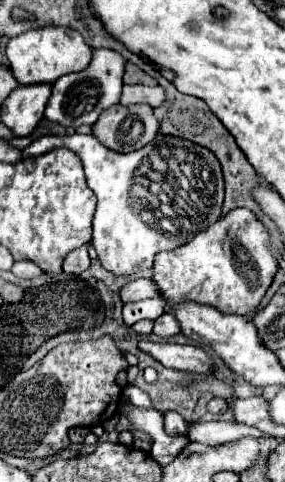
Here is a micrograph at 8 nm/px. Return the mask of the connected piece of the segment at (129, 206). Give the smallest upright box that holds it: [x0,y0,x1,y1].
[22,134,224,276]

